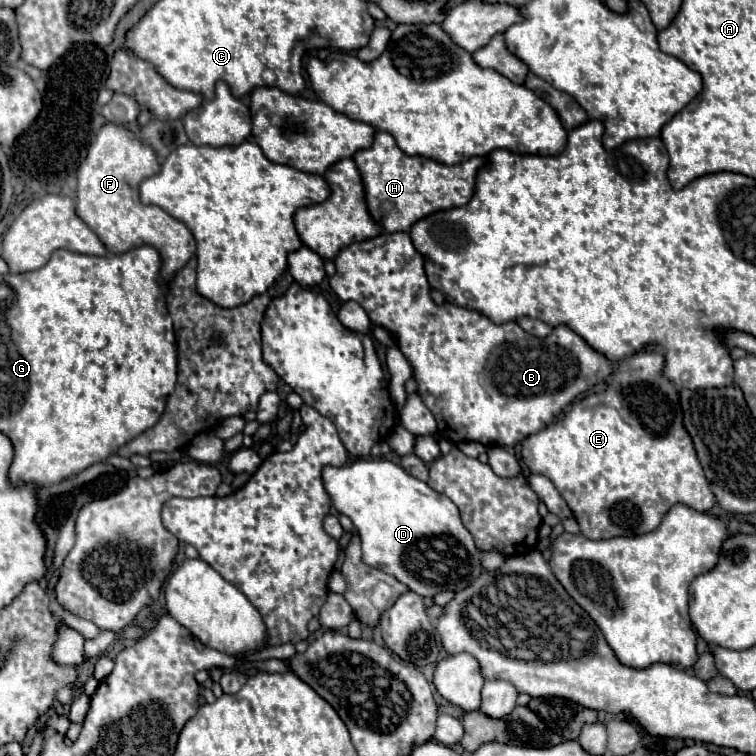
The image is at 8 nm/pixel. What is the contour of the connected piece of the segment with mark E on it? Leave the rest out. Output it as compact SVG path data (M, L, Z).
M640 351L640 353L624 359L620 363L620 367L616 369L616 373L610 377L612 381L608 383L608 389L604 393L590 393L584 399L574 401L572 407L556 423L550 423L542 431L526 437L526 441L522 443L522 459L524 459L526 467L530 469L530 473L540 473L540 475L548 477L554 483L554 487L560 491L560 495L564 497L564 501L572 509L572 513L574 513L574 517L580 525L580 533L586 535L588 539L610 539L610 537L620 537L620 535L626 535L626 537L644 535L644 533L654 531L660 525L660 521L664 519L664 515L668 513L668 509L676 503L688 505L696 511L710 511L716 503L716 497L712 495L708 479L706 479L706 475L700 467L698 457L696 457L692 439L690 439L690 435L686 433L686 429L682 425L682 411L680 411L680 403L678 403L678 391L662 375L662 365L664 365L664 353L662 351L660 353L658 351Z

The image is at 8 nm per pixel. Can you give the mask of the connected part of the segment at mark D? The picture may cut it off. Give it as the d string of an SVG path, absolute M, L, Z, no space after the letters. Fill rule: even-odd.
M370 459L354 461L344 467L326 467L324 483L334 507L342 515L348 515L352 519L362 539L362 561L370 567L378 567L384 573L394 575L410 591L422 597L434 597L442 591L456 593L464 587L470 587L484 571L484 553L476 547L470 531L464 527L458 507L446 495L440 495L438 491L428 487L428 483L408 475L400 465L394 465L386 459Z

